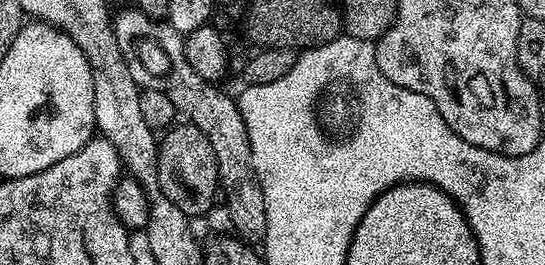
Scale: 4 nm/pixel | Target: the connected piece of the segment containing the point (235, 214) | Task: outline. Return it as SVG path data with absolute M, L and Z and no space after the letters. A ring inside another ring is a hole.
M176 28L172 32L115 33L125 66L129 66L129 74L133 74L133 82L137 82L140 89L161 90L161 94L166 94L169 102L173 102L176 113L184 121L196 124L201 134L209 138L209 146L213 146L217 158L221 196L227 199L225 207L234 235L244 242L262 241L265 234L265 194L255 173L249 134L236 97L226 96L219 86L201 78L201 74L189 66L183 45L184 33Z

